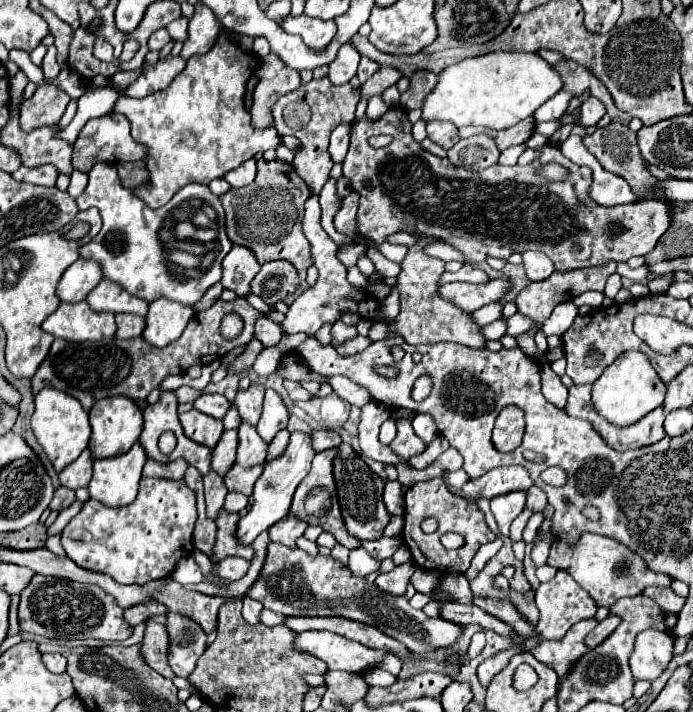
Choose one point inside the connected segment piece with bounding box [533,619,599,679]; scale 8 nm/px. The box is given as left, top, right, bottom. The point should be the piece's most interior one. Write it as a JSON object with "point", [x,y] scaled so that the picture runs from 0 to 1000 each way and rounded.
{"point":[808,919]}

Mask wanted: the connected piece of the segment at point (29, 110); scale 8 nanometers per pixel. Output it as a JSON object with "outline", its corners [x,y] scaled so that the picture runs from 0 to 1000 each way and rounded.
{"outline":[[[76,119],[53,122],[51,133],[45,139],[36,139],[30,147],[30,156],[27,156],[30,181],[48,184],[65,176],[85,173],[100,142],[102,136]]]}

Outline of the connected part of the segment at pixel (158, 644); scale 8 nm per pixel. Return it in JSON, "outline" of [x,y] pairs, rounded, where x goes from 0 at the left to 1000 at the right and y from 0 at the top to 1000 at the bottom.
{"outline":[[[221,869],[212,872],[212,886],[209,886],[203,917],[206,917],[209,928],[221,940],[227,940],[227,945],[232,945],[241,954],[253,951],[253,945],[244,940],[244,931],[241,931],[241,920],[244,920],[244,889],[241,889],[238,878],[224,875]]]}

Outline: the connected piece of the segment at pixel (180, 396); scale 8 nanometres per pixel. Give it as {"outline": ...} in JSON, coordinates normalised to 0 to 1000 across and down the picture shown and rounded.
{"outline":[[[258,544],[258,546],[253,549],[258,566],[278,566],[290,552],[293,552],[293,549],[281,549],[281,546],[276,546],[276,544]]]}

